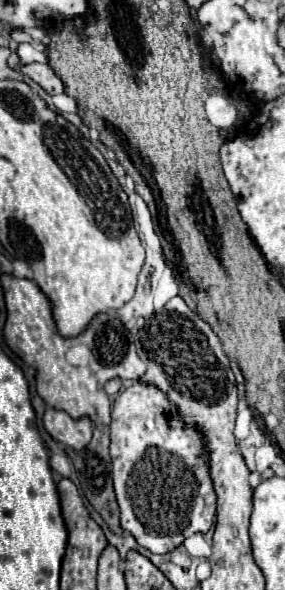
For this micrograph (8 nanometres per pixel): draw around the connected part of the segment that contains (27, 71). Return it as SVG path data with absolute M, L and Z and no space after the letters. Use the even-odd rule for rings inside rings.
M27 64L21 68L21 72L25 76L29 76L33 82L37 82L47 94L63 94L65 92L63 82L47 64Z

